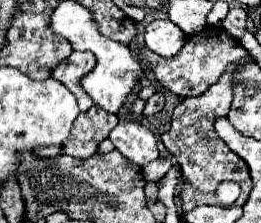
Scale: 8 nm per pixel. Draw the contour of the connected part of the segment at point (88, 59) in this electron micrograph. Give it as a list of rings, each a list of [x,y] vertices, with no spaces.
[[[91,51],[85,53],[71,53],[65,61],[61,61],[55,71],[53,71],[53,79],[61,81],[65,87],[69,87],[69,91],[77,97],[79,109],[81,113],[87,113],[93,107],[93,99],[81,89],[79,81],[85,73],[89,73],[95,67],[95,55]]]

